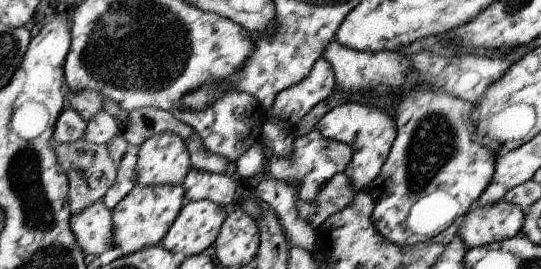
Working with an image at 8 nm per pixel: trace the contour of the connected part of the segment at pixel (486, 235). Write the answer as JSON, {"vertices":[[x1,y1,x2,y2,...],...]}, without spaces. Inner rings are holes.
{"vertices":[[505,199,490,205,477,205,464,214,456,236,467,250,497,241,505,241,521,234,525,224,525,210]]}

